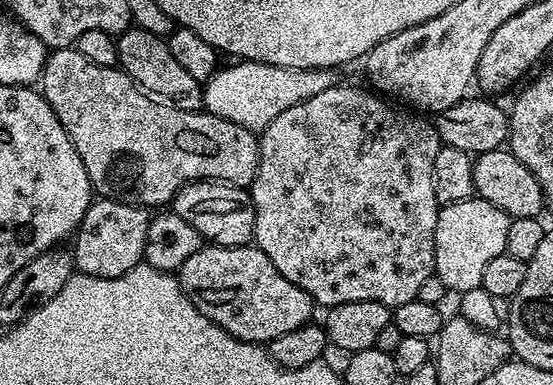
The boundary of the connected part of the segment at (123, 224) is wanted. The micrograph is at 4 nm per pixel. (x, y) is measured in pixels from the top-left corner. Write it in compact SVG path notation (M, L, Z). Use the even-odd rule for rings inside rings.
M112 198L92 201L73 238L76 271L98 278L125 276L125 272L140 265L144 259L150 219L150 213L142 206L125 204Z

